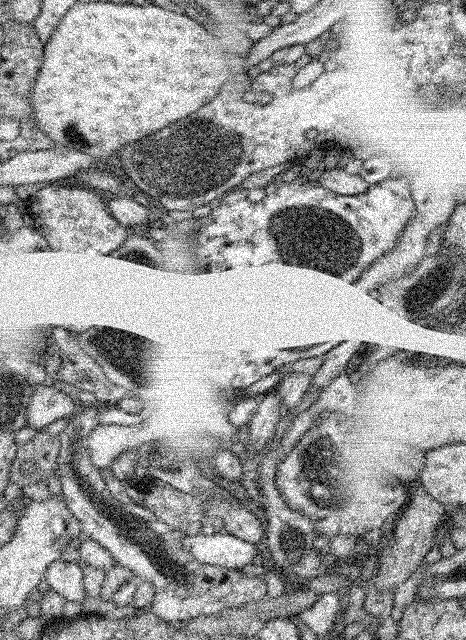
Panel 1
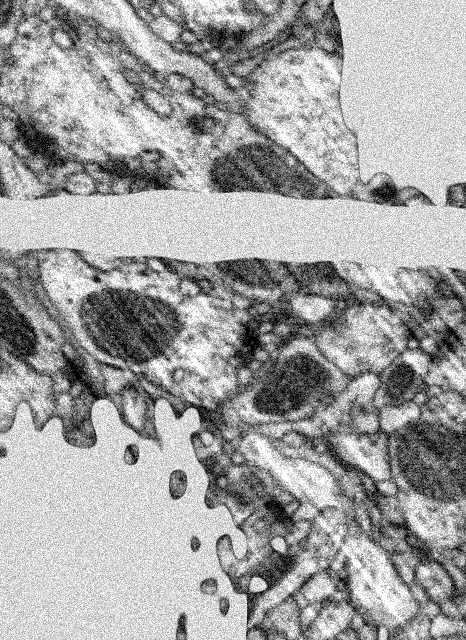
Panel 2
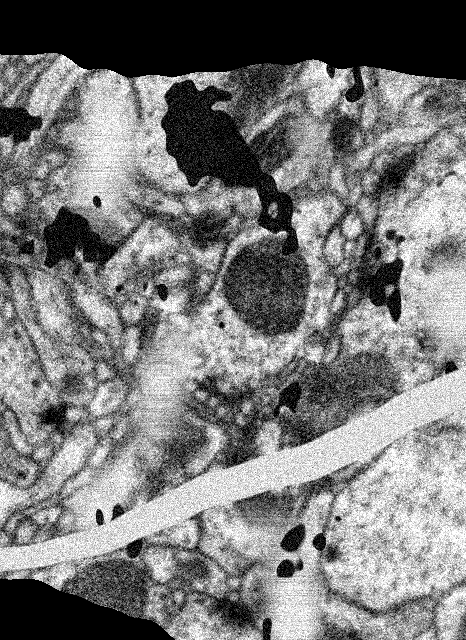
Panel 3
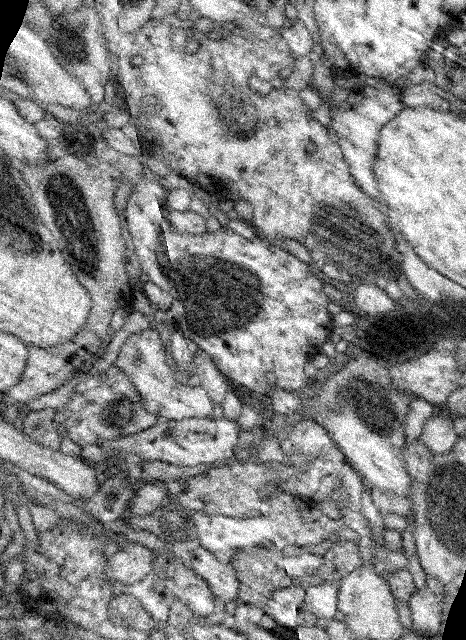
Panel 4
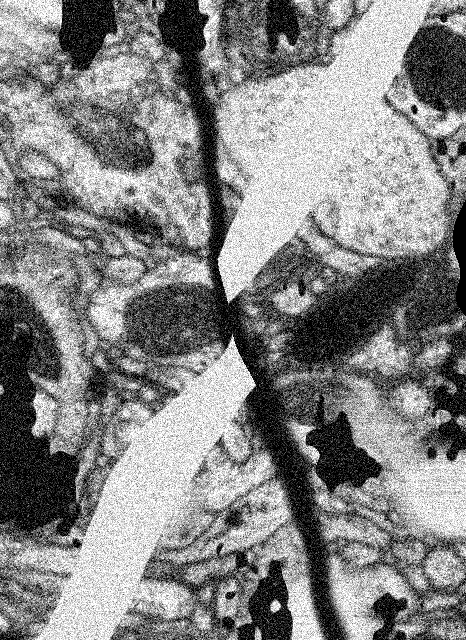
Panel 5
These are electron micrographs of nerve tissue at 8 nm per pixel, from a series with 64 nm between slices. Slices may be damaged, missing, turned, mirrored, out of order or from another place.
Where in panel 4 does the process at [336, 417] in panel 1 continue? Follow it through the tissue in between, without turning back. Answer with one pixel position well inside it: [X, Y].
[105, 407]

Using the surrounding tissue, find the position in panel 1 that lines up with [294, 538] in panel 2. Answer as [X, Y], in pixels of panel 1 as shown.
[119, 500]

